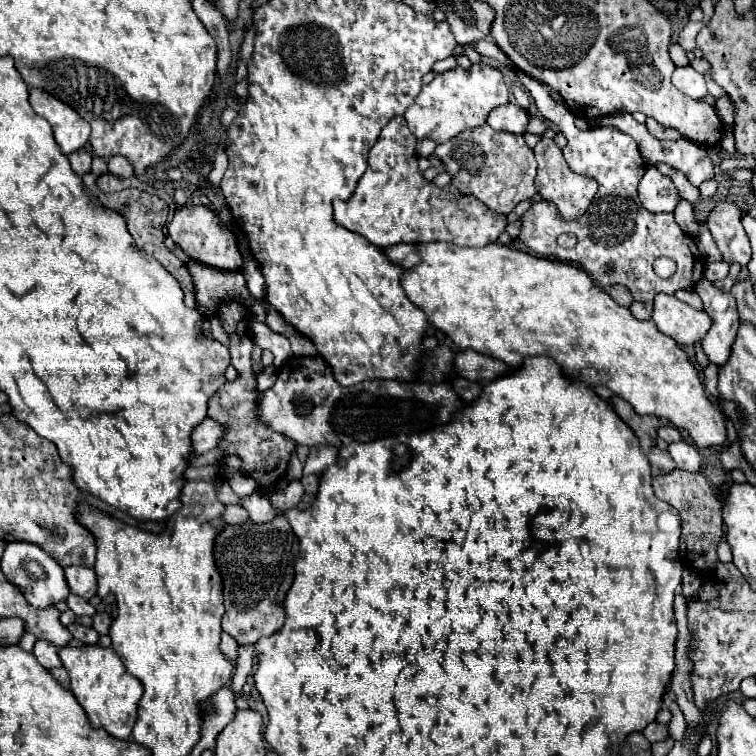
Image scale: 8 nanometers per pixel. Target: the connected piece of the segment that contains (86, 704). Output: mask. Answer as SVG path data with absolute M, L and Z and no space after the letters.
M97 644L81 648L65 646L59 650L59 658L69 672L71 692L87 712L91 726L105 728L111 736L127 740L131 736L133 722L137 720L137 704L143 696L143 686L135 676L129 676L125 672L125 666L117 652Z

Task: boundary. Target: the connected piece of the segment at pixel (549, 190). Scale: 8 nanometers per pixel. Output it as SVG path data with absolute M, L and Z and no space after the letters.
M543 136L543 138L539 140L539 144L533 148L533 152L535 152L537 164L539 164L539 166L537 166L535 188L537 188L537 192L541 194L541 198L547 200L547 202L551 202L551 204L555 204L557 210L559 210L559 214L561 214L565 220L577 220L577 218L581 218L581 216L585 214L585 210L589 208L593 196L597 194L597 186L599 186L599 184L597 184L593 178L585 176L585 174L573 172L573 170L567 166L561 148L559 148L559 146L555 144L555 140L551 140L551 138L545 138L545 136Z

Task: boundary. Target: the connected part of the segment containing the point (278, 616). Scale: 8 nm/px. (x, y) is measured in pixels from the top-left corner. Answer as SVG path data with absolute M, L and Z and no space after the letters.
M277 514L267 524L255 524L247 520L245 524L225 528L217 534L213 544L213 558L217 570L223 578L223 596L225 596L225 616L223 632L231 634L237 644L255 644L273 632L279 632L285 624L285 610L275 602L277 590L285 576L285 568L291 556L293 528L287 518Z

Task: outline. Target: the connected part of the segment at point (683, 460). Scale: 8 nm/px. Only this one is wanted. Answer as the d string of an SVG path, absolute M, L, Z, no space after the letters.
M679 440L679 442L671 442L669 444L669 454L673 458L673 462L677 464L677 468L681 470L693 470L697 472L701 468L701 456L695 450L695 446Z

